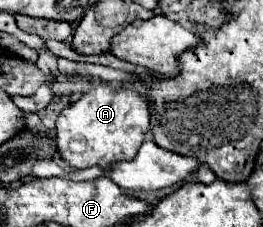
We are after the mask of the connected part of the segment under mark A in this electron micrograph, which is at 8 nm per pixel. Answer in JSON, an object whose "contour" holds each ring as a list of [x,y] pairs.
{"contour":[[[108,82],[84,92],[76,102],[68,104],[56,120],[56,144],[60,156],[70,168],[102,166],[108,168],[114,162],[130,160],[138,152],[150,128],[148,100],[126,88],[114,88]]]}

